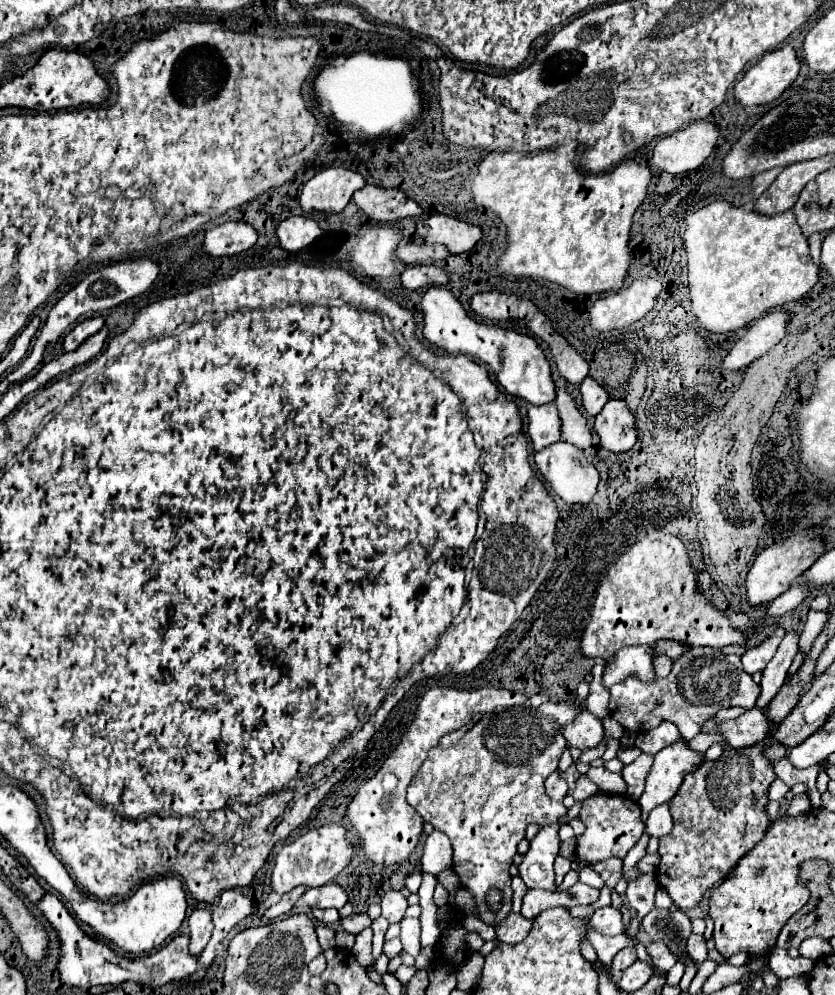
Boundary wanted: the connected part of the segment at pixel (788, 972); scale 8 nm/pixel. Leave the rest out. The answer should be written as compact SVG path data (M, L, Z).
M774 948L772 954L768 956L768 964L778 978L790 978L790 976L804 976L812 972L816 966L816 960L808 960L804 956L790 958L786 950Z

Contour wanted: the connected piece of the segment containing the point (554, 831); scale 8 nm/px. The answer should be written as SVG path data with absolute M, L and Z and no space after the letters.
M574 802L568 816L564 820L560 820L560 824L542 826L538 836L530 842L530 850L526 852L522 864L518 866L520 876L528 888L540 888L540 890L550 890L550 892L558 890L556 878L554 878L554 868L552 868L554 860L558 856L558 848L560 848L558 828L562 824L570 822L572 818L576 818L582 804L584 802Z

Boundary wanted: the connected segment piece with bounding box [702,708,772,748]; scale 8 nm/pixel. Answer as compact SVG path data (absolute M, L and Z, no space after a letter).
M750 708L740 718L726 720L720 726L716 726L714 720L708 720L702 730L706 732L706 730L716 730L716 728L724 734L726 742L732 748L748 748L768 738L772 730L772 722L766 716L766 708Z

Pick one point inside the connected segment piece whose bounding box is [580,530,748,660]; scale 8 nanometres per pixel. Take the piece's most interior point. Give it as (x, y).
(648, 594)

